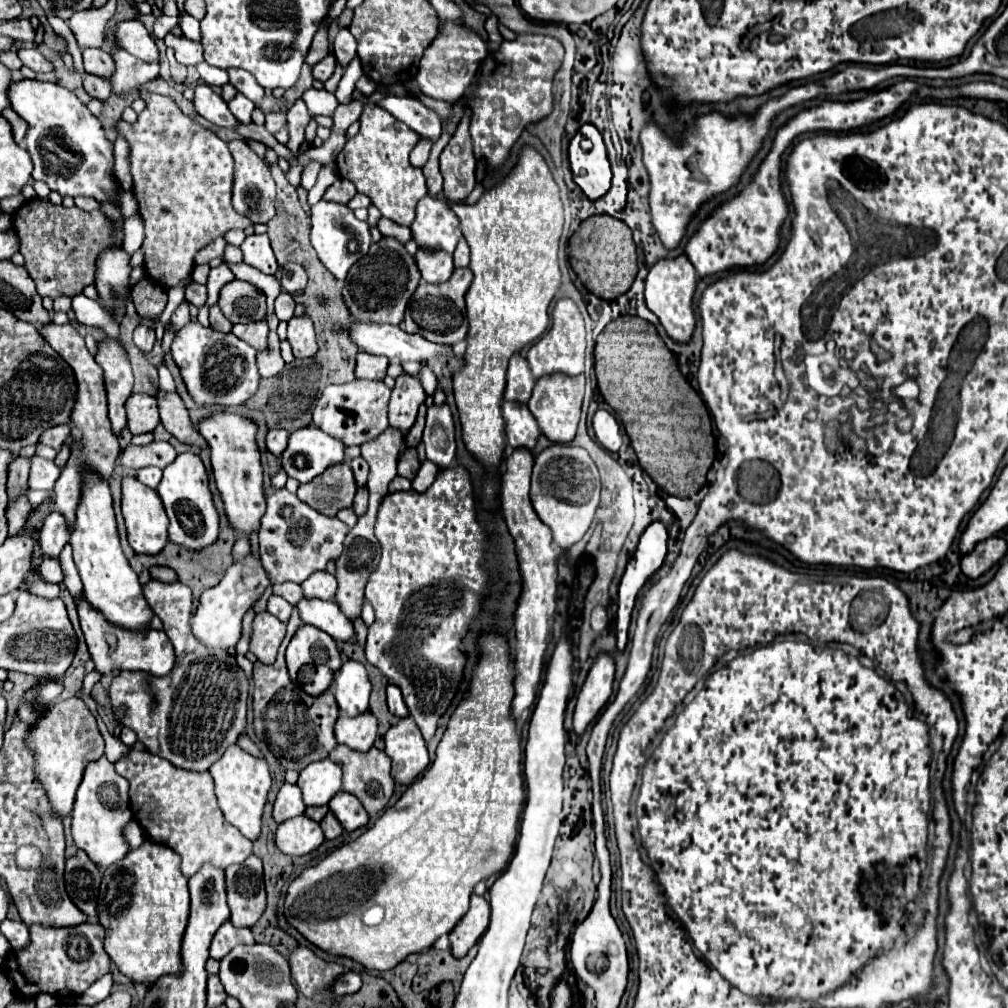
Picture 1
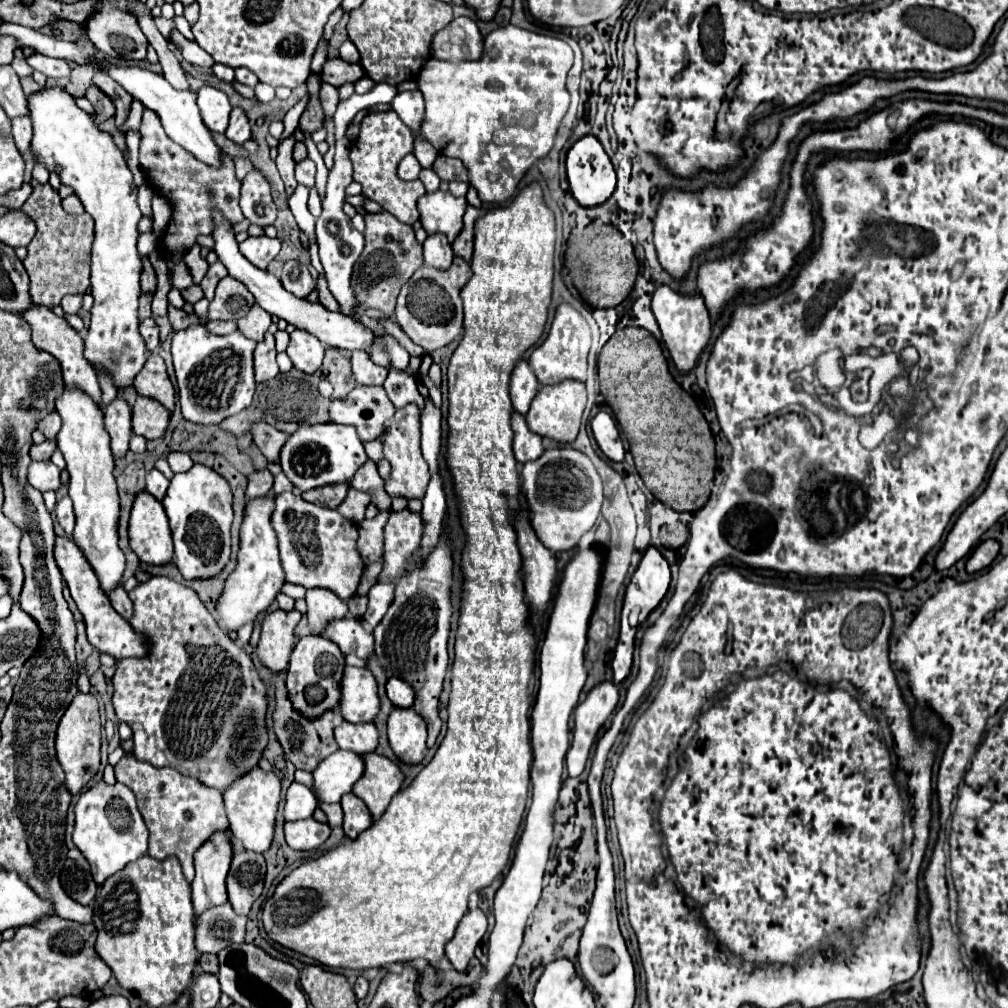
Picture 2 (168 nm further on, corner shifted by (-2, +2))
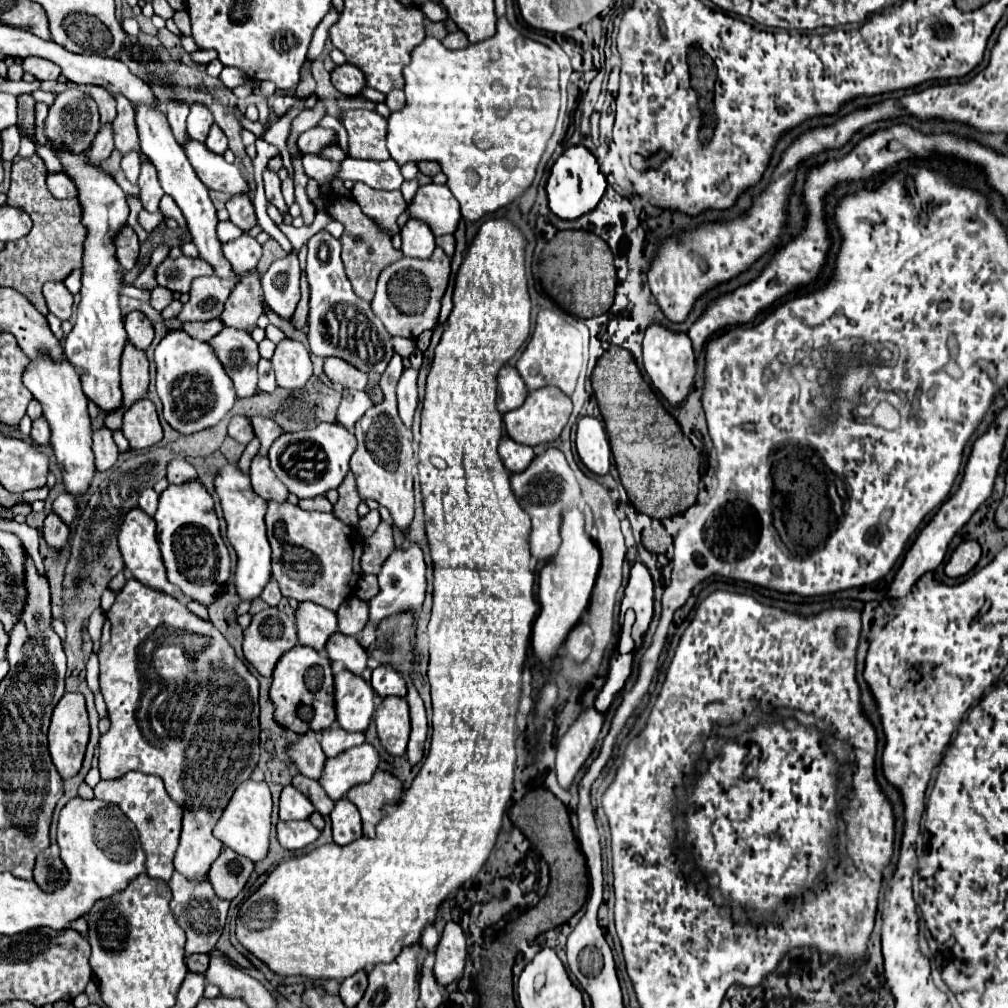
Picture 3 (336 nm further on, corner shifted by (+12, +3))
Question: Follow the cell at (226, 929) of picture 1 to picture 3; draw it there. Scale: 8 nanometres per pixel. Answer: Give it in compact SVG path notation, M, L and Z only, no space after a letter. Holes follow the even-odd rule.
M174 873L170 879L170 889L172 889L172 903L170 903L172 913L176 917L176 923L186 933L186 953L208 953L208 951L212 951L216 941L222 935L230 903L224 899L218 899L214 895L208 879L198 879L198 883L190 883L186 877Z

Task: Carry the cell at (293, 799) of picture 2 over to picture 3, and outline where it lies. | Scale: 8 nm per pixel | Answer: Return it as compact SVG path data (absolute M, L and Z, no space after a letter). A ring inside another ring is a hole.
M286 785L280 795L280 821L300 821L308 819L314 811L314 805L306 795L302 795L292 785Z

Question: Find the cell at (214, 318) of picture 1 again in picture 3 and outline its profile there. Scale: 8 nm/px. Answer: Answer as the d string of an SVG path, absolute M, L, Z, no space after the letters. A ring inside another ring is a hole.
M220 319L214 321L206 321L206 323L184 323L182 325L184 331L188 331L194 339L200 341L210 341L214 335L218 335L224 329L224 323Z

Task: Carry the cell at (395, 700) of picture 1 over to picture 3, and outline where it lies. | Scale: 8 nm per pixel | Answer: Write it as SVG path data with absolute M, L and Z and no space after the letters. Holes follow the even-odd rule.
M378 667L372 671L372 687L380 697L404 697L406 695L406 681L390 667Z

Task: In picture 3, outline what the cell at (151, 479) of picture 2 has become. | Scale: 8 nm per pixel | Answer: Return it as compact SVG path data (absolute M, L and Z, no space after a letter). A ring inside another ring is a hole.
M152 487L144 489L142 495L140 495L140 509L146 511L152 517L154 511L156 511L156 505L158 505L158 493Z

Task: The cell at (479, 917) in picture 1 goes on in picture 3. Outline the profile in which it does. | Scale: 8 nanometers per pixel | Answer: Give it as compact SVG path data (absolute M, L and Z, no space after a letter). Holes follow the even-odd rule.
M448 921L442 933L442 939L436 947L434 975L442 987L452 983L462 975L466 961L466 935L458 923Z

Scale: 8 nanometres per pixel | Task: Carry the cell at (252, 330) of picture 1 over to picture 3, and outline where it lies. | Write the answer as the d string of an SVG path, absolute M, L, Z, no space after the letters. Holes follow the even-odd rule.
M244 275L242 281L230 293L230 299L226 301L226 309L220 319L224 321L226 327L252 329L262 313L264 307L260 279L254 275Z

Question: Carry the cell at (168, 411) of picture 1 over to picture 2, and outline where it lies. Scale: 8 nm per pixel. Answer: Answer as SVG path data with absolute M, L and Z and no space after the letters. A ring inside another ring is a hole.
M150 354L142 372L134 378L134 388L140 396L148 396L174 410L174 388L166 374L166 364L160 356Z

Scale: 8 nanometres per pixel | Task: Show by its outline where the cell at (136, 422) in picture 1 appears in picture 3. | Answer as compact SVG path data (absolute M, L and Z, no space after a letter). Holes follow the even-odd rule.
M150 399L136 401L124 413L122 433L130 441L132 449L144 449L162 439L162 425L158 421L156 407Z

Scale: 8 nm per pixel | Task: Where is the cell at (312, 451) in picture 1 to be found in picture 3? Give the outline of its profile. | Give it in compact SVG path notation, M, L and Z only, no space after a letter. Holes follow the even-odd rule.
M318 423L314 429L304 429L296 433L282 433L270 447L268 459L270 469L296 497L316 497L330 489L338 489L348 473L348 461L356 449L354 433L338 423Z

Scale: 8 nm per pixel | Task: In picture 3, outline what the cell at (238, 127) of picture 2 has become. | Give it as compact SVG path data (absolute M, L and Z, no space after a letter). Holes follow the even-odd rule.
M214 123L212 125L212 129L210 129L210 135L208 135L208 139L204 141L206 143L206 147L210 149L210 151L214 151L214 153L224 153L226 151L226 147L228 147L228 139L226 139L226 135L224 135L224 131Z

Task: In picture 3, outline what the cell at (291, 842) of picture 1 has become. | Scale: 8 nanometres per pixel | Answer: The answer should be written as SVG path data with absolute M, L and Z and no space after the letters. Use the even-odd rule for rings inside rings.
M280 821L276 825L278 841L284 849L302 849L316 841L320 831L310 821Z

